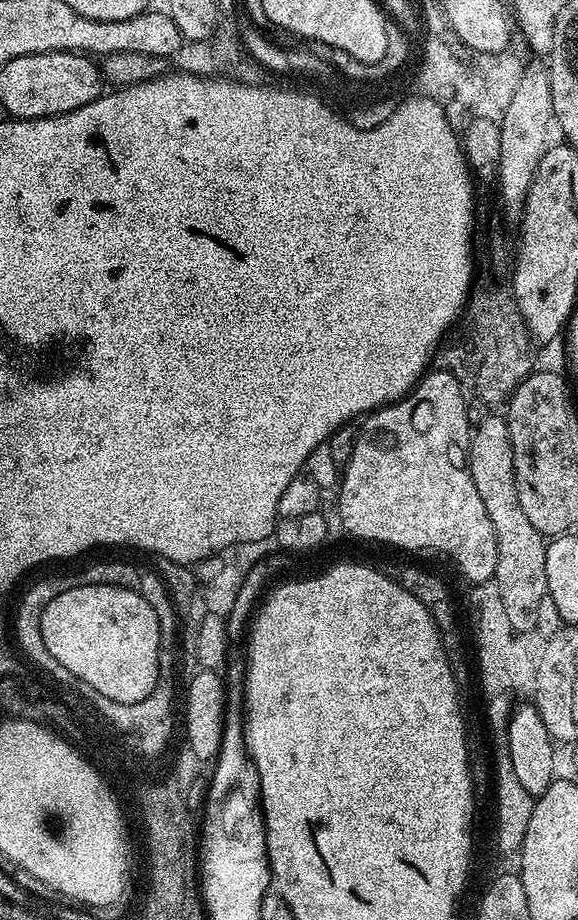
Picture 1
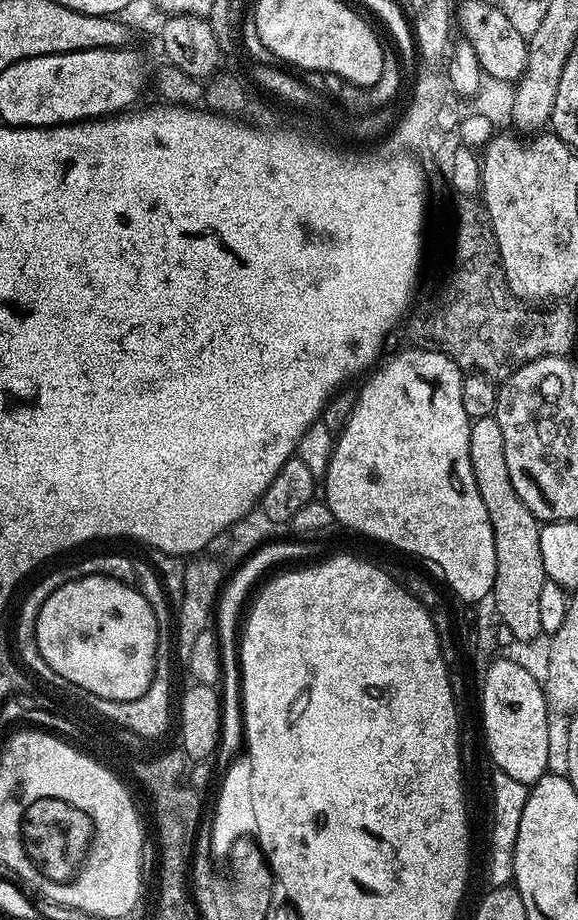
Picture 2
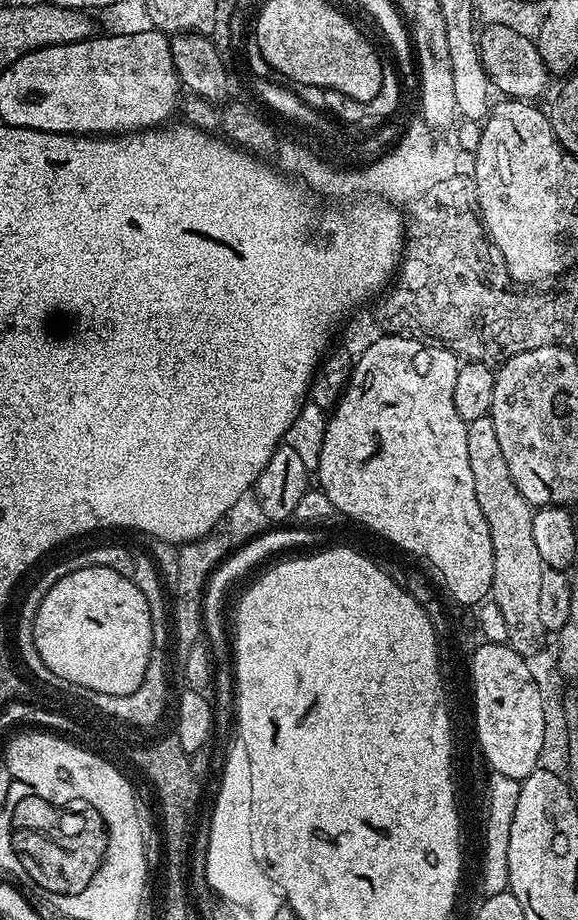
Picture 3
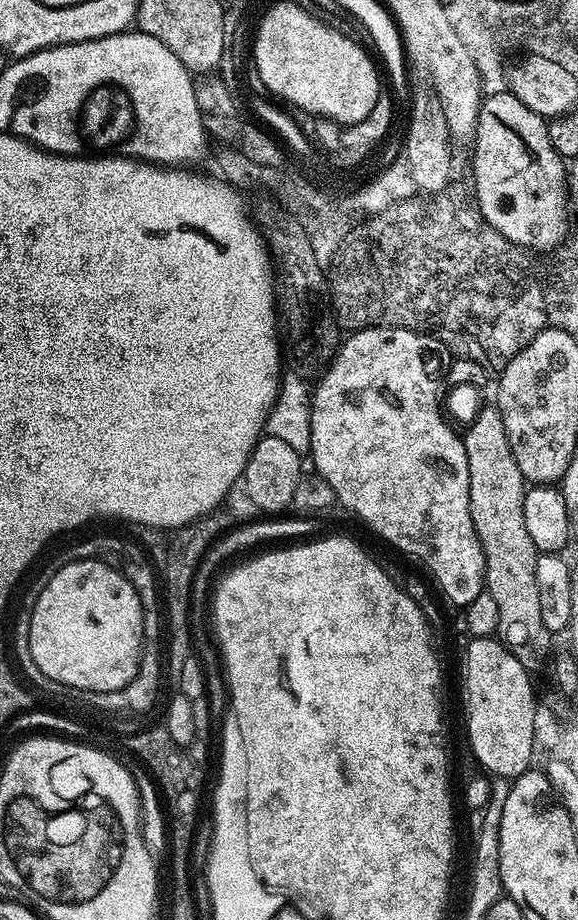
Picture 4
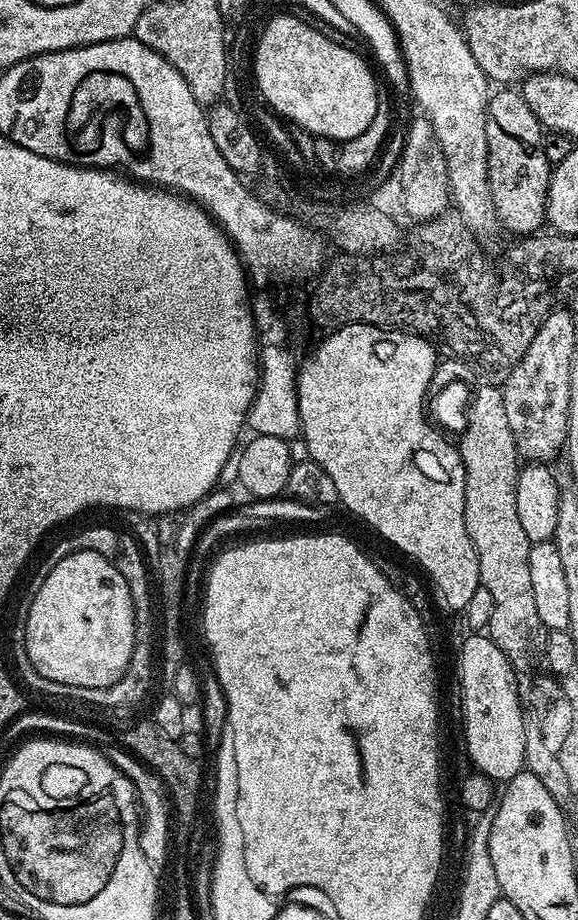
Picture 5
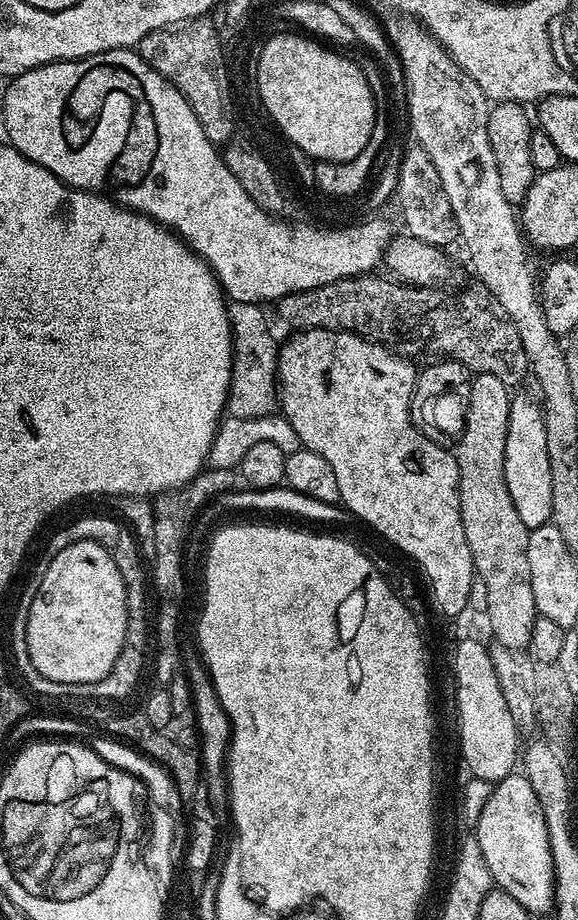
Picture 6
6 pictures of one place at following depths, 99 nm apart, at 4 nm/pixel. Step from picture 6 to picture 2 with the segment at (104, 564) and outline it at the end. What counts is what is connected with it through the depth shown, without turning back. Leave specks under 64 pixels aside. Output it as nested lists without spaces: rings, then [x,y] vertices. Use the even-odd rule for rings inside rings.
[[[84,576],[66,582],[42,602],[40,620],[61,620],[61,628],[41,627],[37,634],[38,649],[47,658],[65,656],[72,660],[78,671],[88,668],[88,676],[73,675],[71,680],[76,686],[96,694],[100,699],[112,699],[118,702],[130,702],[142,698],[156,673],[156,652],[158,651],[157,609],[143,596],[140,589],[131,584],[123,584],[114,578],[102,576]]]

